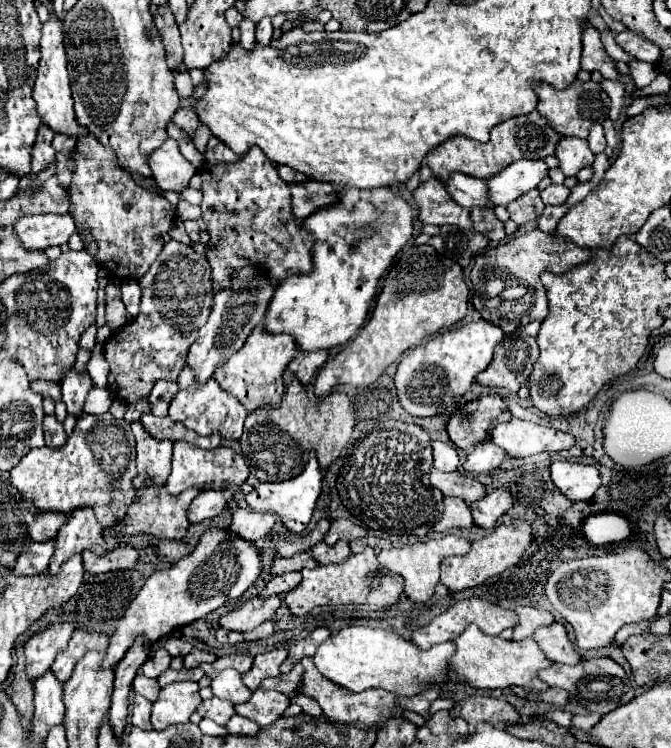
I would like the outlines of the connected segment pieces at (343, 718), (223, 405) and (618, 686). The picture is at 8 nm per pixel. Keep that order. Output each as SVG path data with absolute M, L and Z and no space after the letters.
M302 658L302 666L304 666L304 680L302 680L300 692L304 696L314 698L322 706L322 710L324 710L324 714L328 718L332 718L332 720L336 720L340 724L354 724L354 726L358 726L362 730L370 730L370 728L380 730L386 724L386 720L402 718L402 712L398 712L398 714L392 712L392 708L398 706L396 696L392 692L386 692L382 688L370 688L368 692L362 692L362 694L348 692L346 688L340 688L338 684L332 684L328 678L324 678L318 672L318 668L314 666L312 658Z
M212 378L204 386L192 384L190 388L180 390L174 396L172 404L170 404L168 416L170 416L172 422L180 422L186 428L194 430L196 434L200 434L200 436L210 436L210 434L218 432L222 438L238 440L242 436L242 426L244 426L244 420L248 416L248 410L234 396L230 396L228 392L224 392L218 386L218 382Z
M588 658L582 660L578 666L566 666L560 662L554 662L550 668L542 670L538 674L540 680L544 680L548 686L558 686L570 692L570 700L582 704L588 712L598 712L600 716L620 708L620 704L628 704L634 698L634 688L622 670L620 664L616 664L610 658Z

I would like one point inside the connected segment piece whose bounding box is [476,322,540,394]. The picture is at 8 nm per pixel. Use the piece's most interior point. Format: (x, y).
(510, 368)

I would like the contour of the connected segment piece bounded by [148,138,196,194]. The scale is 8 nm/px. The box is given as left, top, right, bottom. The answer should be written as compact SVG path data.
M168 138L164 146L152 152L148 164L152 168L152 176L158 182L158 186L162 190L172 190L178 194L188 188L190 178L196 174L196 168L180 154L178 144L172 138Z

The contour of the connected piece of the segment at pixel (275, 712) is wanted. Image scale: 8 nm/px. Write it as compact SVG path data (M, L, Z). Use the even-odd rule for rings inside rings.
M260 688L252 694L250 702L236 706L236 714L254 720L260 726L268 726L276 722L286 712L288 706L290 706L290 698L284 696L282 692Z

